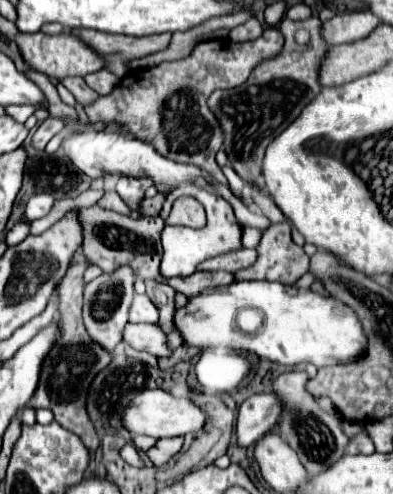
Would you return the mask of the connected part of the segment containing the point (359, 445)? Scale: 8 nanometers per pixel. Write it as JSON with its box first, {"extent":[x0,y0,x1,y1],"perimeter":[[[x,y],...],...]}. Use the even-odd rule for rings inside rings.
{"extent":[347,432,375,454],"perimeter":[[[365,432],[351,438],[347,454],[373,454],[373,452],[375,452],[375,446],[373,446],[373,442],[369,442],[369,436]]]}

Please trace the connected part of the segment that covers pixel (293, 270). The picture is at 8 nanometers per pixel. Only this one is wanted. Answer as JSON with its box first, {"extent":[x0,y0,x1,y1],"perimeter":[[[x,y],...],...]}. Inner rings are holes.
{"extent":[235,224,309,284],"perimeter":[[[271,224],[269,230],[261,234],[261,240],[257,244],[257,260],[235,272],[235,282],[239,280],[275,280],[281,284],[295,284],[305,272],[309,272],[309,256],[303,252],[301,246],[297,246],[291,240],[291,224]]]}

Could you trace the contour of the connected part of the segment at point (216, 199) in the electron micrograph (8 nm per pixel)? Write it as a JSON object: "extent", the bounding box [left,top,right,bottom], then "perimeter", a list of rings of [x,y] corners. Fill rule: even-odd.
{"extent":[161,186,241,278],"perimeter":[[[181,186],[181,190],[173,190],[167,194],[167,200],[161,209],[161,218],[166,220],[171,210],[171,202],[179,196],[191,196],[195,200],[199,200],[207,212],[207,224],[199,230],[195,228],[187,228],[187,226],[170,226],[166,225],[163,230],[163,260],[161,260],[161,274],[165,278],[175,278],[175,276],[189,276],[197,270],[197,266],[217,254],[223,252],[231,252],[231,250],[239,250],[241,248],[241,230],[237,226],[235,214],[231,204],[213,192],[195,188],[195,186]]]}

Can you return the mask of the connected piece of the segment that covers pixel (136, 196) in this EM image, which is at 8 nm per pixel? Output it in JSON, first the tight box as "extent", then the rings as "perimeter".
{"extent":[115,178,151,218],"perimeter":[[[117,178],[117,184],[115,184],[115,190],[117,194],[123,198],[123,202],[131,208],[133,216],[141,218],[141,202],[143,202],[143,196],[145,196],[145,190],[151,186],[151,182],[145,182],[145,178]]]}

